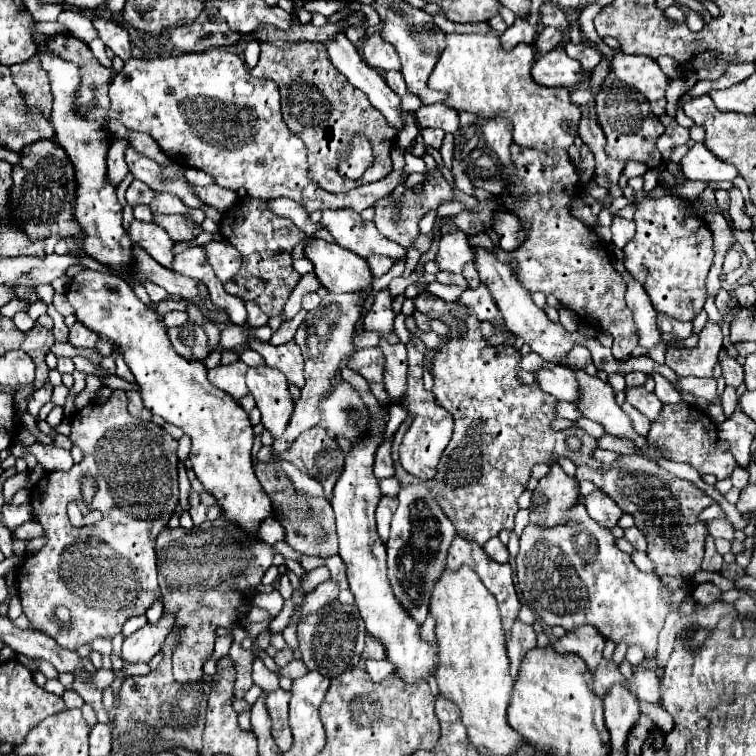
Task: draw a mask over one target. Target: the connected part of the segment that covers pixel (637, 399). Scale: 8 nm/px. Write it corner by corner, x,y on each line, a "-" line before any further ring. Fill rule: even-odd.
644,387
626,389
626,401
634,405
640,413
644,413
650,421
654,421
662,409
662,401
654,393
648,393

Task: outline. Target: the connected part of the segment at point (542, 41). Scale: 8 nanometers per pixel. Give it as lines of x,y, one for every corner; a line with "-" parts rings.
544,27
544,29
540,31
540,35
536,37
536,41
534,41
536,51
538,51
538,57
540,57
542,53
548,53
550,49
558,47
560,41
562,41
562,37
564,37
564,35
562,35
558,29
554,29
554,27

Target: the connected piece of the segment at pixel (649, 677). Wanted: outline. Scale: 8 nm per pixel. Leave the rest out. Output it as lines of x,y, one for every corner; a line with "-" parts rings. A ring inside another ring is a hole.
634,667
632,679
628,681
630,691
644,701
656,703
660,699
660,681
652,669
646,667

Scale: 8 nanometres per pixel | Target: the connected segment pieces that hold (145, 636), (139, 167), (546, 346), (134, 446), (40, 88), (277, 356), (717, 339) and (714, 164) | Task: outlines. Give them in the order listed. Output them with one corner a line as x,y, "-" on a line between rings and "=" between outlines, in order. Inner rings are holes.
164,613
158,623
148,623
138,629
134,635
124,639
122,645
122,659
130,665
134,663
148,663
162,647
166,635
174,627
174,615
=
128,145
124,159
128,163
130,173
144,181
150,189
154,191
166,191
172,193
176,197
182,199
184,205
192,207
192,209
204,209
206,203
188,187
186,179
184,179
184,167
180,167
178,163
168,163
168,165
160,165
144,155
140,155
132,145
=
474,245
474,265
476,265
476,271
480,275
480,281
490,289
494,303
498,305
498,311
502,313
510,333
514,333
516,337
522,337
524,343
534,353
538,353
544,361
566,365
566,355
570,353
570,349
574,345
582,345
586,341
586,337
578,331
568,333
560,323
552,323
546,317
546,313
534,305
530,293
526,293
526,289
522,289
522,285
518,285
518,277
514,275
514,271
506,263
498,261
494,257
494,253
486,251
484,247
=
112,391
110,399
104,405
94,403
76,411
76,415
72,417
70,441
82,447
84,459
70,471
46,473
32,489
34,519
46,529
48,543
36,555
24,559
20,571
16,573
16,579
18,595
22,599
22,611
28,617
30,625
36,631
52,637
64,649
78,649
80,645
92,643
96,637
112,639
122,631
126,619
144,615
146,609
160,597
160,587
156,581
154,541
158,533
168,525
174,507
178,505
178,443
162,427
130,417
124,391
-
82,475
94,475
98,483
108,483
108,487
98,487
98,493
92,501
94,509
100,509
104,513
104,519
96,525
80,529
78,535
72,535
72,523
66,515
66,505
72,499
80,499
-
58,605
68,607
72,613
72,629
68,631
62,631
60,623
54,617
54,609
=
36,53
32,59
12,65
10,67
16,87
22,91
22,97
26,101
28,109
38,109
46,119
50,119
52,109
52,93
50,93
50,79
40,67
40,53
=
248,337
248,347
258,351
266,365
280,369
288,381
292,381
296,387
302,389
304,385
304,361
302,361
302,353
298,349
298,345
294,341
288,341
284,345
272,345
272,343
264,343
256,337
=
706,323
700,333
698,345
692,349
667,347
665,364
676,371
678,377
712,377
718,353
722,347
722,329
718,323
=
694,143
680,165
684,175
692,181
732,181
738,175
734,165
714,157
704,143

